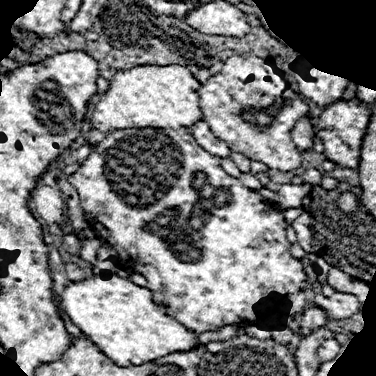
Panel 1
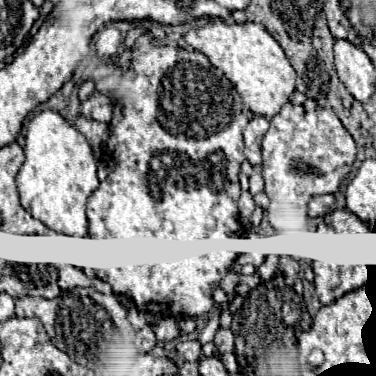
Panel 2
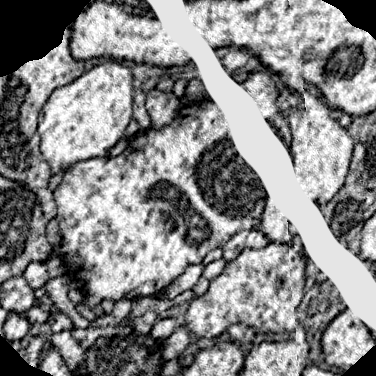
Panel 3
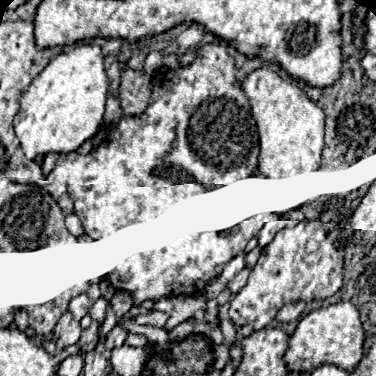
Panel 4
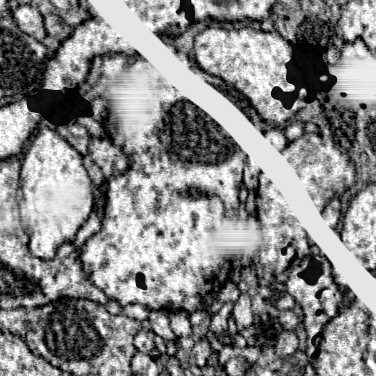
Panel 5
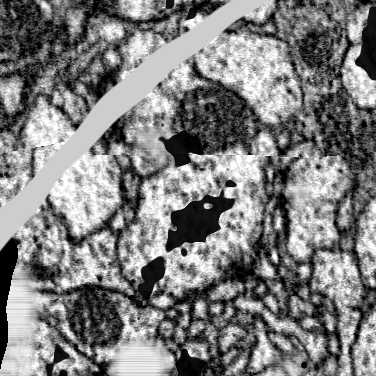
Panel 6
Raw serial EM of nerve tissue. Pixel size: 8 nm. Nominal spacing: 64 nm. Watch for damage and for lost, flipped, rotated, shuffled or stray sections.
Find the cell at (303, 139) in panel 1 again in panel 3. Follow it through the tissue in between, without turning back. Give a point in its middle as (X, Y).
(239, 333)

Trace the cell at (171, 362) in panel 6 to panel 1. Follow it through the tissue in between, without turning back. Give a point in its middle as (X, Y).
(306, 353)

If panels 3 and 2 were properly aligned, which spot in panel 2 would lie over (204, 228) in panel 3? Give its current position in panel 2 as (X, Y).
(218, 158)

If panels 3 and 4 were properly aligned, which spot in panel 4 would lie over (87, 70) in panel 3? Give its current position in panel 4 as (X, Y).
(53, 60)

